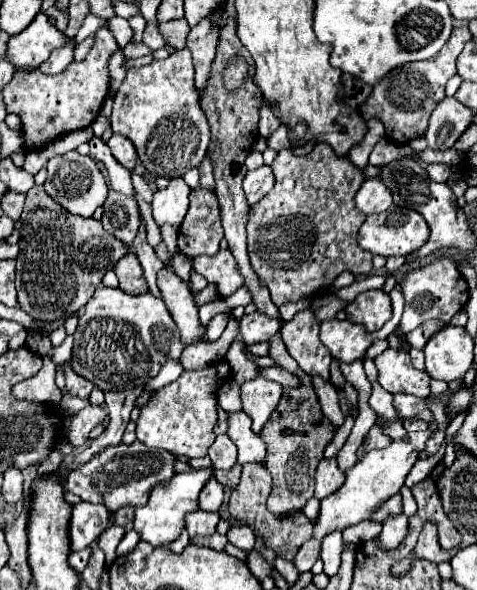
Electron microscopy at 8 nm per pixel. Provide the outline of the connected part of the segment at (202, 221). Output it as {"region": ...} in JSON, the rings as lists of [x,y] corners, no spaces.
{"region":[[[193,188],[189,196],[189,212],[179,226],[179,252],[189,258],[199,254],[217,254],[223,240],[223,228],[219,218],[219,202],[213,190]]]}

